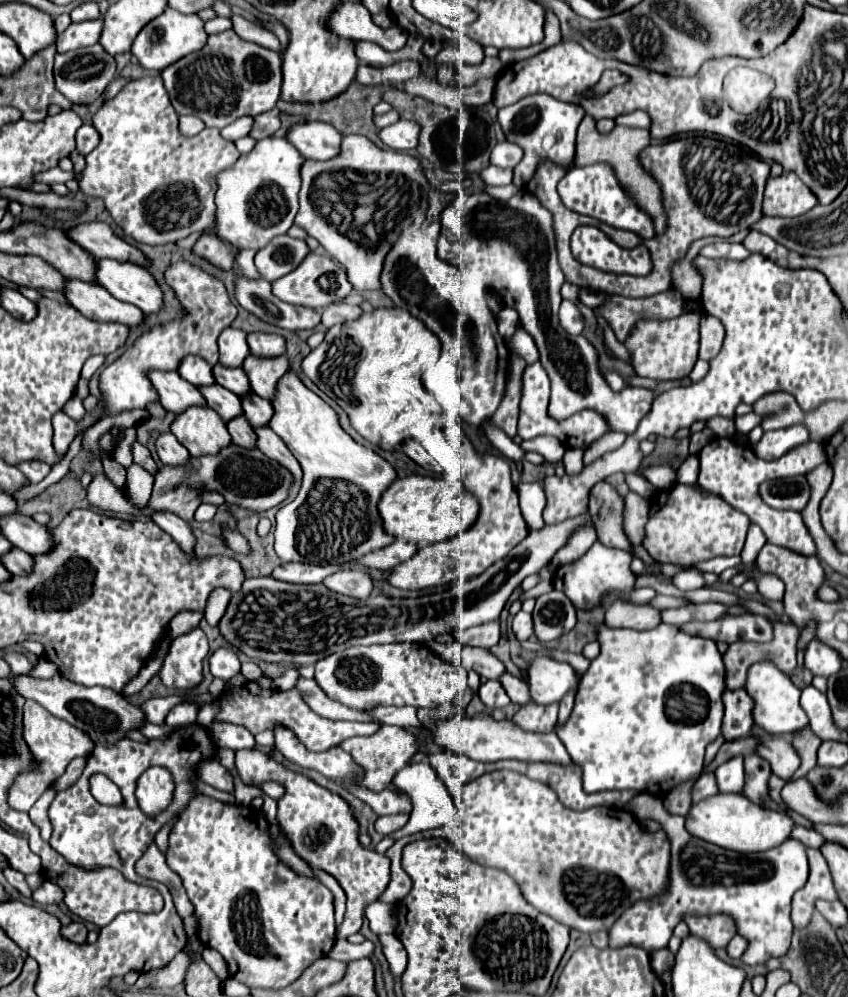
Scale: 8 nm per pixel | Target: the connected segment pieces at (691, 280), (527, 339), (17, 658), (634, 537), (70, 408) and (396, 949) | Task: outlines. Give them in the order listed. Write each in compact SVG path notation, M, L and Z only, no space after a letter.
M701 238L695 240L693 246L689 246L689 250L685 252L683 258L679 258L673 266L671 266L671 284L675 290L679 290L685 298L699 298L699 290L701 290L701 278L699 272L695 270L695 266L691 266L691 260L699 254L699 250L713 242L711 238Z
M517 328L517 332L509 338L509 346L527 362L527 364L535 364L539 360L539 350L533 342L533 338L523 330Z
M7 652L3 656L3 660L9 664L11 672L15 672L15 674L27 674L29 670L35 668L35 664L31 664L31 660L25 654L19 654L19 652Z
M633 492L627 494L625 510L623 510L623 530L635 548L643 540L643 526L647 524L647 518L649 518L647 500Z
M73 396L69 399L63 410L75 420L81 420L86 412L82 400L77 396Z
M381 934L379 936L383 954L389 962L389 970L395 980L399 980L407 968L407 952L403 950L403 944L395 938L395 934Z

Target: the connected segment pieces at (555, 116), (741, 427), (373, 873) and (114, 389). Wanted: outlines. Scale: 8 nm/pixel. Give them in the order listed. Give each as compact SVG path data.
M531 94L523 100L505 106L499 110L499 124L505 132L505 138L513 144L519 144L525 152L525 160L513 170L515 178L513 184L517 188L523 188L523 184L531 178L535 172L535 166L541 162L539 158L549 158L559 164L569 164L575 156L575 134L577 126L583 120L585 110L581 104L569 104L569 102L557 102L551 96L543 94Z
M755 414L739 416L739 418L735 418L735 426L737 426L737 432L749 434L755 426L759 426L759 416L755 416Z
M261 750L236 751L235 766L246 785L252 785L254 778L269 778L283 782L287 792L283 798L277 800L277 822L285 832L287 840L291 842L291 848L309 866L331 874L345 890L349 914L345 914L345 920L341 924L363 924L363 910L367 902L371 904L383 894L391 880L391 872L389 858L385 854L367 850L359 844L359 824L355 822L349 804L341 796L321 788L307 776L283 768Z
M179 260L171 262L167 270L163 272L165 282L173 288L175 298L181 302L183 316L173 322L163 322L159 326L153 326L147 334L139 336L131 348L127 348L111 366L107 366L101 374L101 394L107 400L107 416L123 412L123 410L133 410L133 408L145 408L149 402L157 400L155 390L151 382L147 382L145 372L147 370L177 370L179 360L183 356L195 354L207 360L211 366L217 364L219 360L219 350L217 350L217 336L221 334L223 328L227 328L235 316L237 316L237 306L231 302L227 288L221 280L213 278L199 266Z

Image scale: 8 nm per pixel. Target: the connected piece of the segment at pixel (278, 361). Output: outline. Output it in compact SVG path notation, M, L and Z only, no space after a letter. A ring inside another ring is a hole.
M247 354L243 362L243 370L251 382L251 390L261 398L271 400L279 378L289 370L289 360L287 356L257 358L253 354Z

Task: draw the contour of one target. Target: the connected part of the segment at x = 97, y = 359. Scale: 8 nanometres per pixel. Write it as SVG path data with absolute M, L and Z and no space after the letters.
M93 356L93 358L89 358L87 362L85 362L85 368L83 368L83 376L85 378L91 378L99 368L101 368L101 364L105 362L105 356Z

